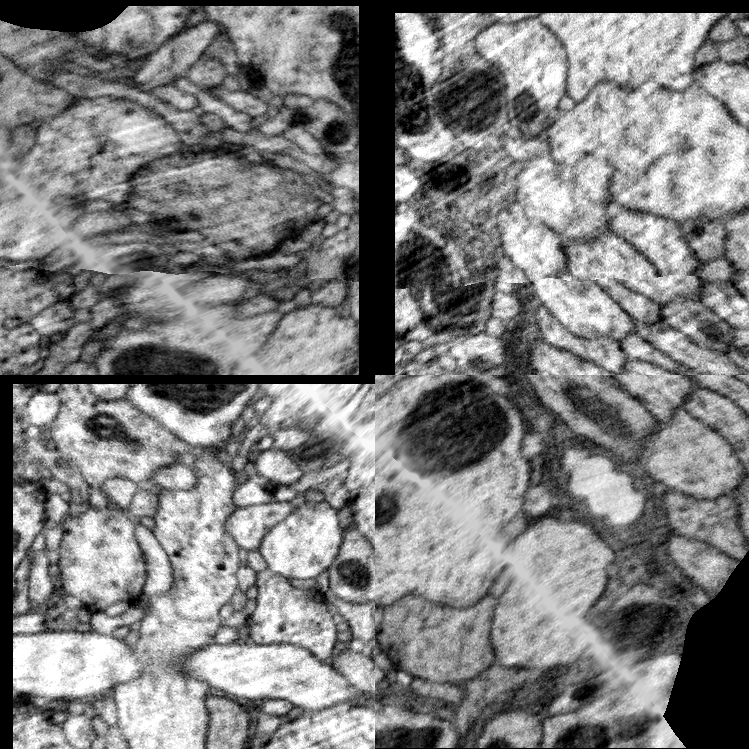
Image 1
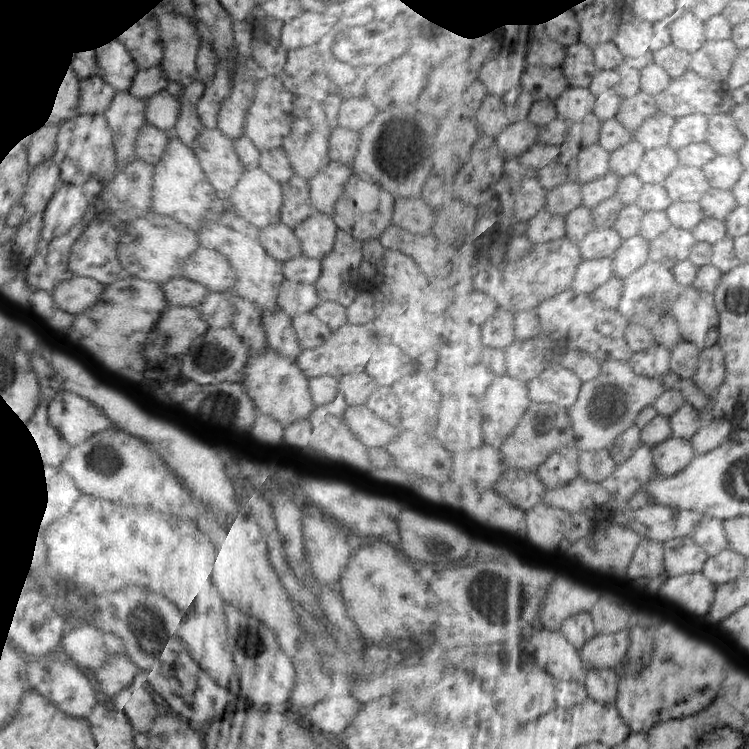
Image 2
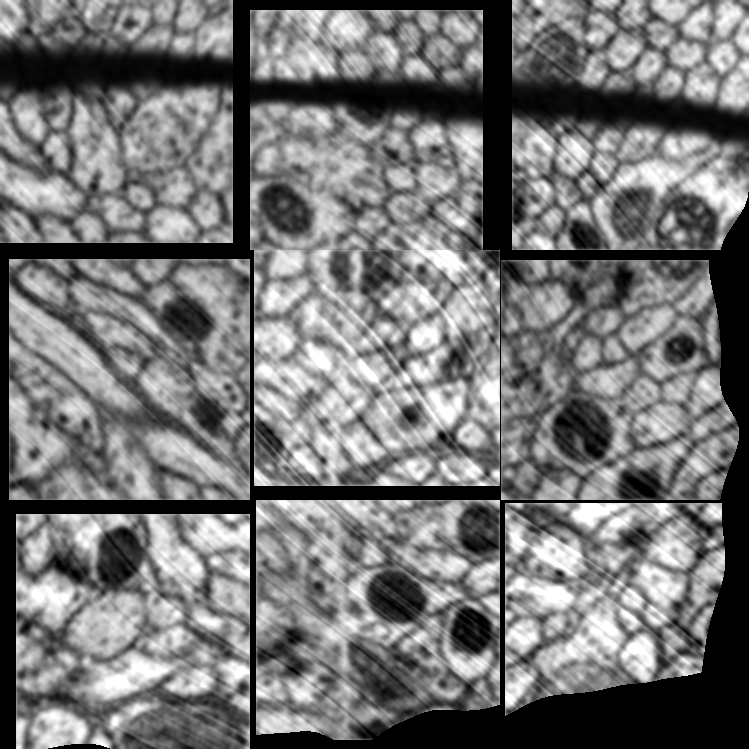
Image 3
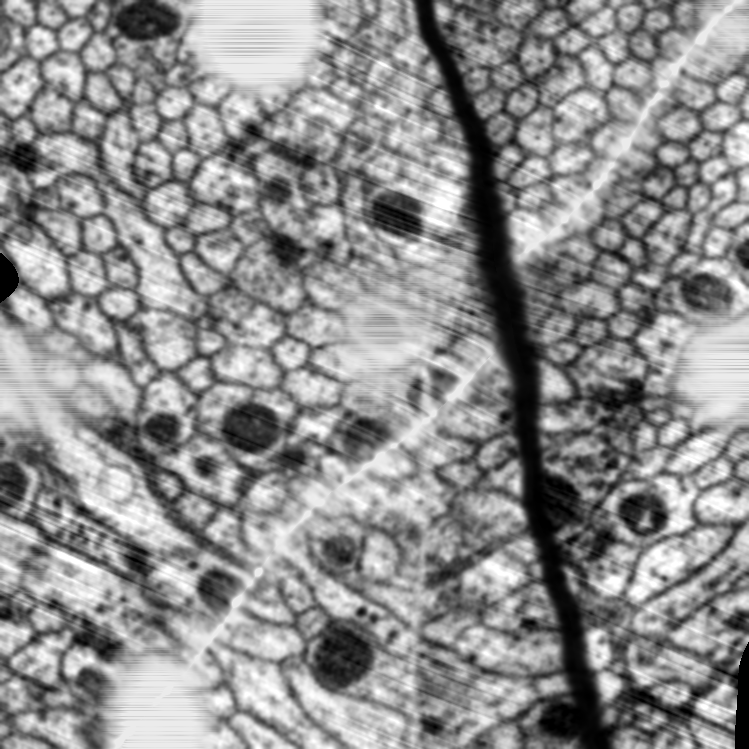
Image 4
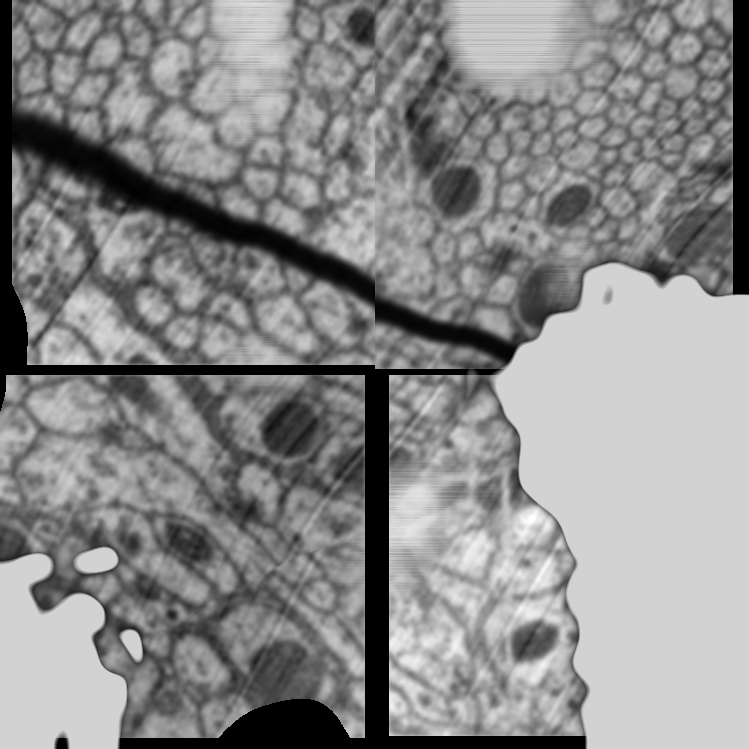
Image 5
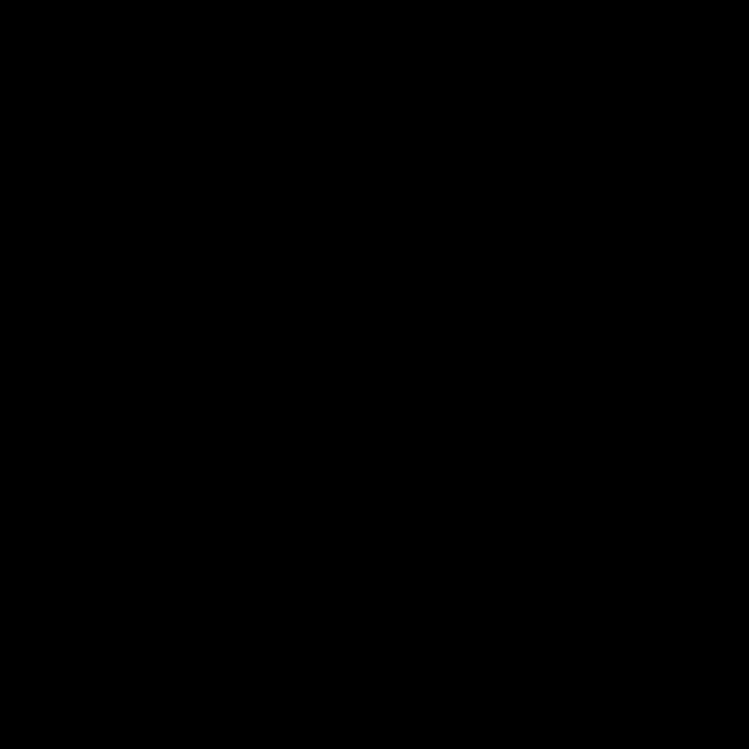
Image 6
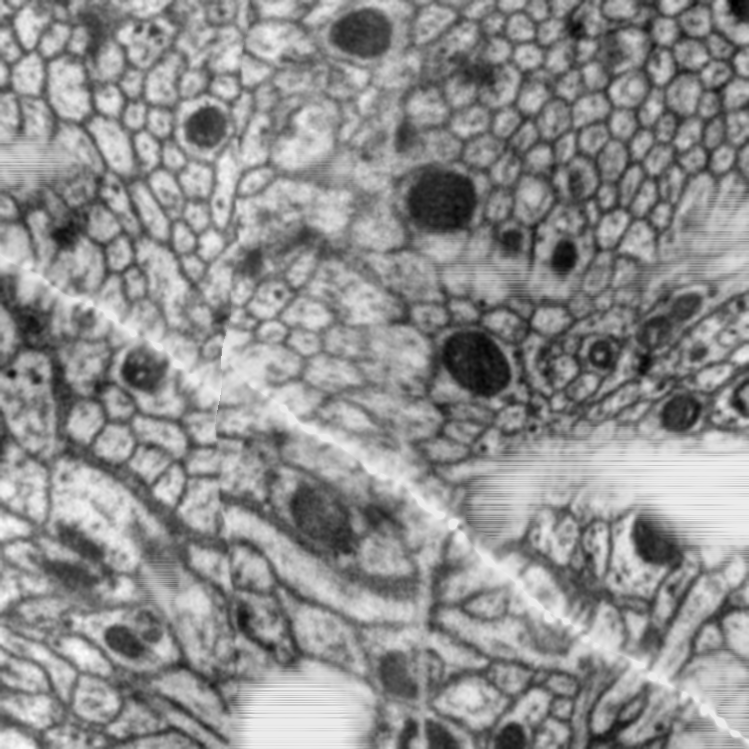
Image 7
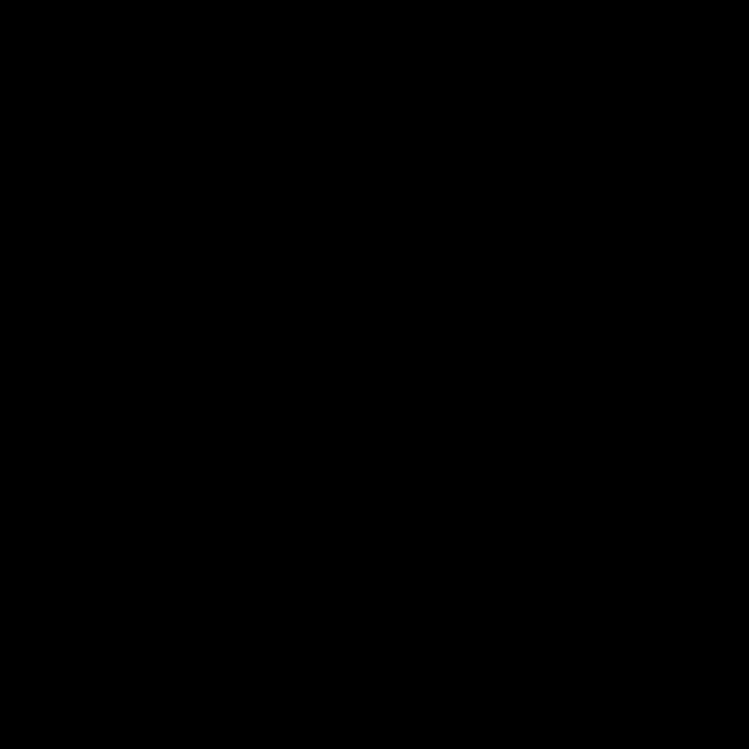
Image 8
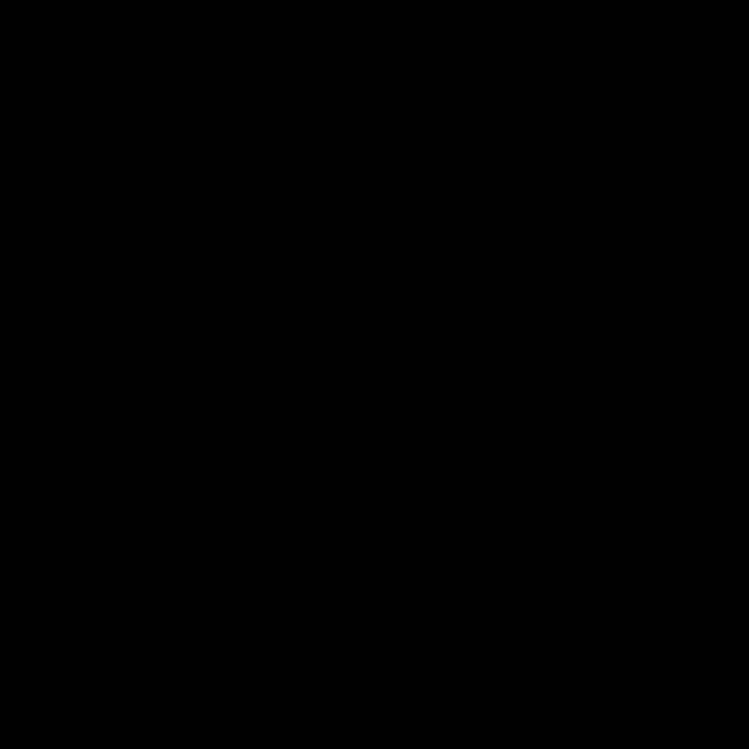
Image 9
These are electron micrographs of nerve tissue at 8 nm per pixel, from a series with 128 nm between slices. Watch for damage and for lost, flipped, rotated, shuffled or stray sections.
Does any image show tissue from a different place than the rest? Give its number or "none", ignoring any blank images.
1

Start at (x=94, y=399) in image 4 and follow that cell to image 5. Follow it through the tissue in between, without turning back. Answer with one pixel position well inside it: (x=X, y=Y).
(x=182, y=332)

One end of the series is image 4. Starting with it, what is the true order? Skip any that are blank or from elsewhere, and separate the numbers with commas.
4, 3, 7, 5, 2

